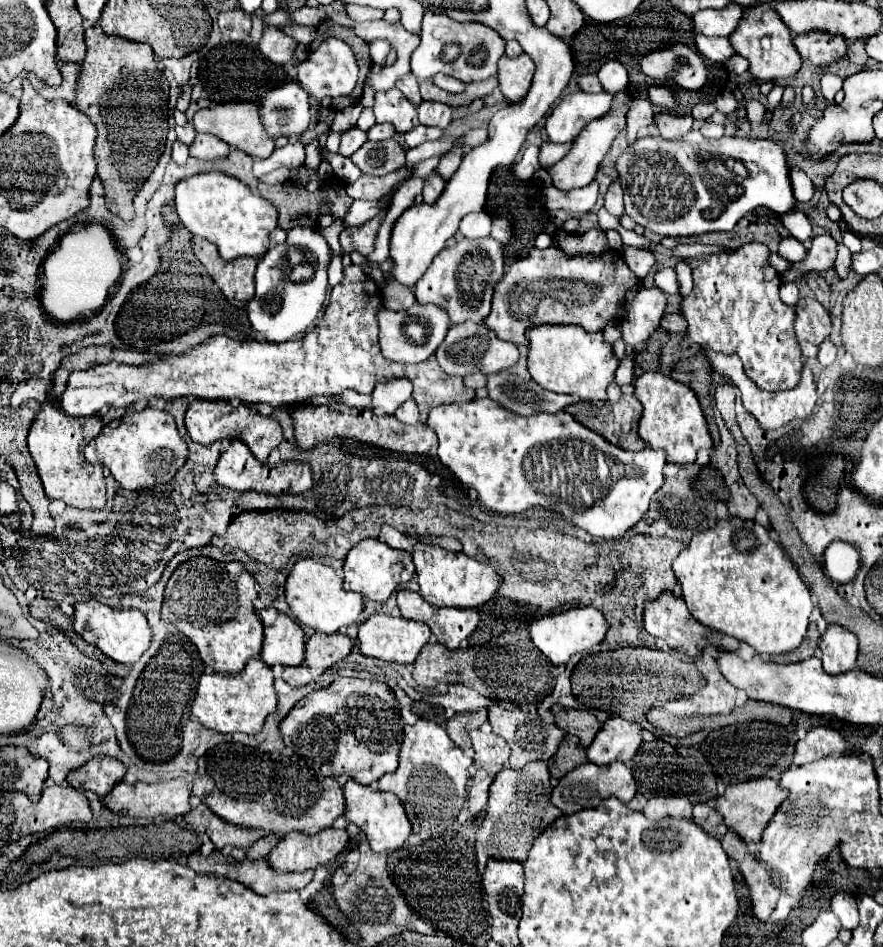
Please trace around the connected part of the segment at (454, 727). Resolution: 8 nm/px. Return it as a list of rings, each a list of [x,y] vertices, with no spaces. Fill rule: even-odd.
[[[481,707],[477,711],[467,711],[467,713],[455,713],[447,721],[447,735],[461,747],[465,753],[471,751],[471,737],[469,731],[479,729],[487,721],[487,709]]]

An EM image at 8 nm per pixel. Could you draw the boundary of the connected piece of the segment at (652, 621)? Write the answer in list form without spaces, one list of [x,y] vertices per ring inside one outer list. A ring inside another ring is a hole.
[[[663,591],[663,595],[659,595],[659,599],[647,599],[645,609],[643,609],[643,625],[645,625],[647,633],[651,633],[657,639],[663,639],[671,649],[681,651],[689,657],[697,657],[701,653],[701,649],[709,647],[709,645],[723,649],[723,651],[739,649],[739,641],[735,641],[733,637],[699,625],[697,619],[687,611],[687,605],[683,603],[683,599],[673,595],[671,591]]]

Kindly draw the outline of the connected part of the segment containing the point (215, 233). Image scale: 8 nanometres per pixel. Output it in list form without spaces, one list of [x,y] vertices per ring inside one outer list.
[[[221,171],[197,173],[181,179],[175,193],[175,207],[183,225],[193,235],[217,245],[217,251],[225,261],[233,261],[237,257],[259,259],[269,251],[269,233],[277,227],[279,211],[261,195],[253,195],[251,187],[237,177]]]

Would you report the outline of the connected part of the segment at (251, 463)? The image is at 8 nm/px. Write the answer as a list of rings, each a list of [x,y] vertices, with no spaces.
[[[233,439],[231,445],[221,453],[219,463],[215,467],[215,481],[223,487],[229,487],[233,491],[261,491],[261,493],[269,493],[269,495],[285,495],[285,493],[303,493],[307,489],[311,489],[313,485],[313,477],[311,477],[311,465],[309,463],[299,463],[299,461],[287,461],[287,463],[279,463],[275,467],[269,469],[267,463],[259,463],[255,459],[255,455],[251,455],[251,449],[239,441]]]

